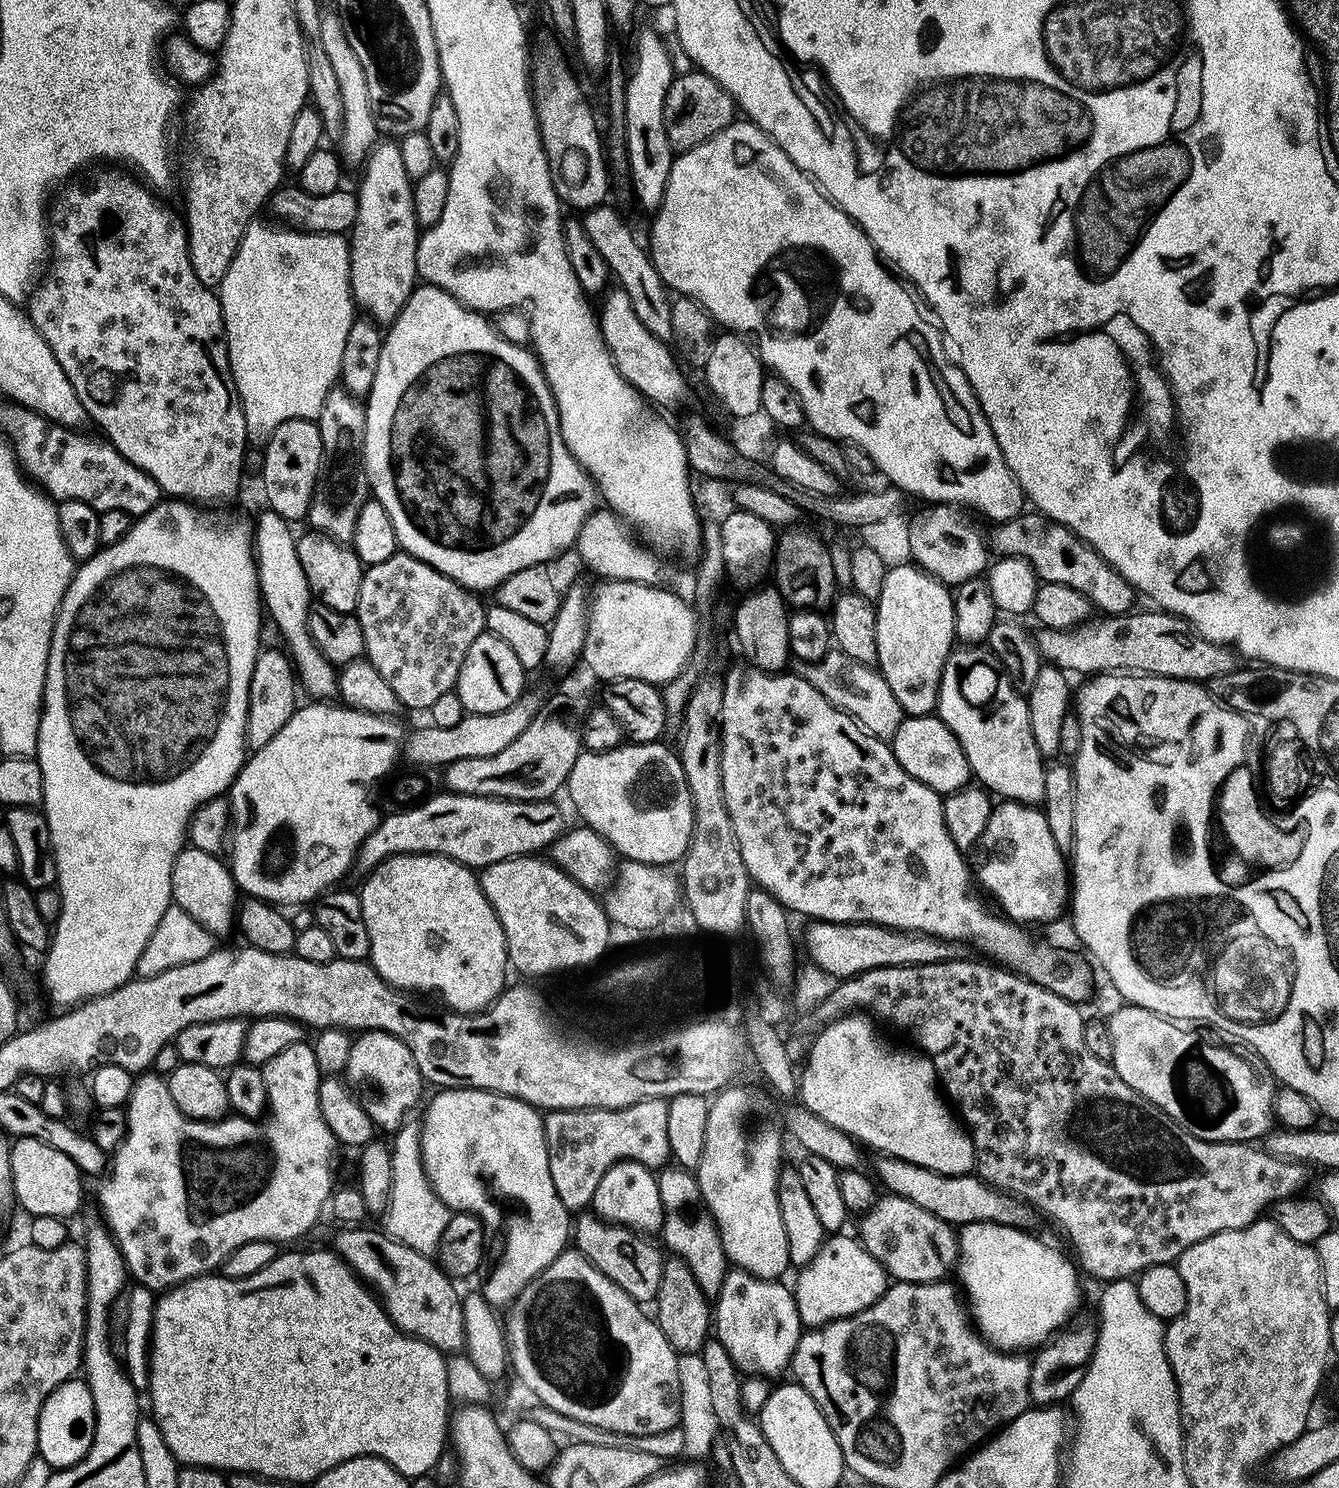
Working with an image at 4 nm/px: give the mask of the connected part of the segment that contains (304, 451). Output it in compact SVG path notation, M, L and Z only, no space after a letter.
M294 418L290 422L282 422L282 426L275 428L268 436L268 443L263 445L264 463L258 475L264 483L264 496L268 499L267 507L276 512L286 521L303 521L308 515L308 508L312 505L312 495L316 489L316 479L320 476L320 467L324 465L324 451L322 450L322 434L316 420Z

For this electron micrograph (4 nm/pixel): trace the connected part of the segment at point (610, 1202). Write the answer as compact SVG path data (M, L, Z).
M619 1160L614 1166L610 1166L610 1170L602 1174L596 1189L590 1193L590 1200L592 1200L591 1211L610 1224L620 1224L641 1234L659 1233L663 1229L664 1215L662 1214L662 1198L658 1194L657 1173L633 1160Z

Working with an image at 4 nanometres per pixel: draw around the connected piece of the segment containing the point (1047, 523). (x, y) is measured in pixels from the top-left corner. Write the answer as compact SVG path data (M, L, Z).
M1025 510L1013 520L993 527L990 548L1000 556L1021 556L1035 570L1037 581L1058 586L1070 586L1070 590L1078 590L1090 601L1093 609L1104 616L1123 616L1133 611L1138 593L1135 588L1114 570L1102 554L1098 554L1078 534L1074 534L1066 526L1048 519L1035 510Z

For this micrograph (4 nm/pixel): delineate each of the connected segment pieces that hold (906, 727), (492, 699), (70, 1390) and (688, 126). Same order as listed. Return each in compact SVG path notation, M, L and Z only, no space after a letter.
M939 715L908 716L898 726L890 747L906 774L918 778L918 782L941 794L957 792L973 779L972 767L968 765L958 738L954 738L952 731L940 721Z
M486 630L474 638L470 650L466 650L466 662L462 662L454 691L461 699L465 713L494 714L498 710L509 708L526 691L524 676L526 670L522 662L518 662L514 650L510 650L502 638Z
M80 1378L62 1382L62 1386L58 1386L58 1390L54 1390L50 1398L46 1398L40 1411L36 1447L39 1459L41 1461L44 1459L52 1470L74 1467L82 1458L86 1458L94 1442L95 1429L96 1411L92 1388L84 1385Z
M699 70L675 75L666 92L665 130L669 146L677 153L688 152L694 146L714 138L737 119L738 109L732 95L713 76Z

